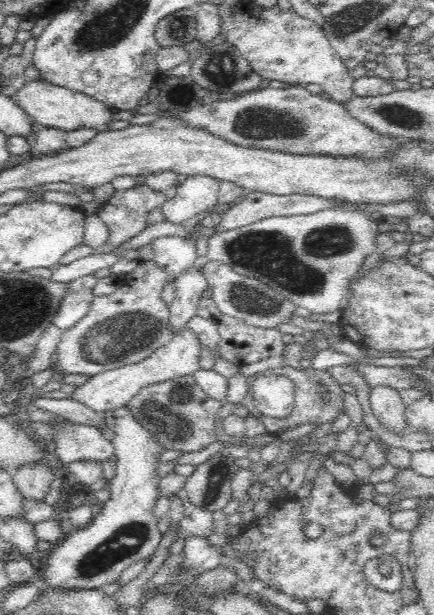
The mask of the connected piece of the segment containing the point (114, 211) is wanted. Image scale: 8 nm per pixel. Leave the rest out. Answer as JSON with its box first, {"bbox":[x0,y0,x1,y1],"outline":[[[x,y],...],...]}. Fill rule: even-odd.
{"bbox":[61,183,167,264],"outline":[[[146,183],[137,184],[134,188],[125,191],[114,191],[112,197],[102,204],[97,209],[97,215],[106,223],[106,226],[110,229],[109,237],[104,244],[92,248],[78,244],[74,246],[70,252],[67,252],[61,260],[61,264],[74,262],[74,259],[79,259],[85,256],[90,256],[94,253],[112,253],[118,251],[118,248],[124,244],[124,242],[130,241],[134,236],[138,236],[140,232],[148,228],[148,215],[156,208],[161,207],[167,201],[162,191],[154,190],[150,188]]]}

